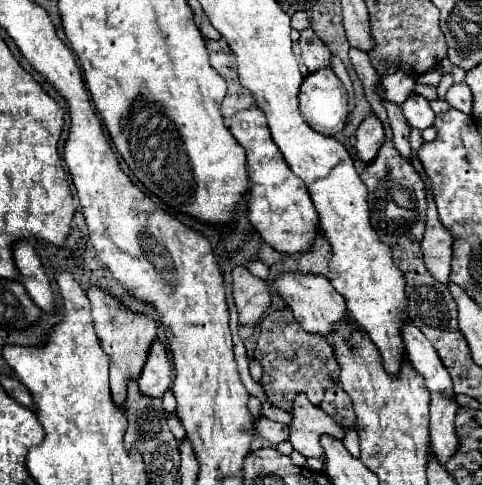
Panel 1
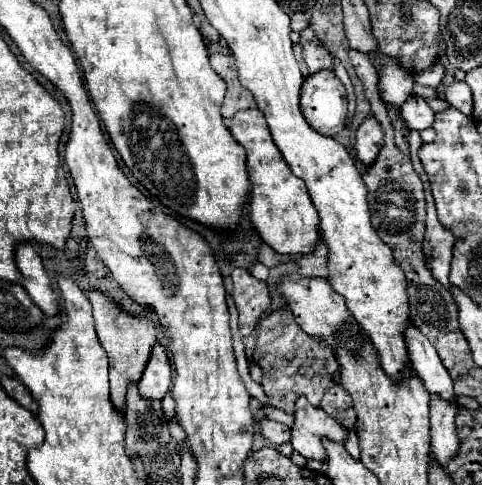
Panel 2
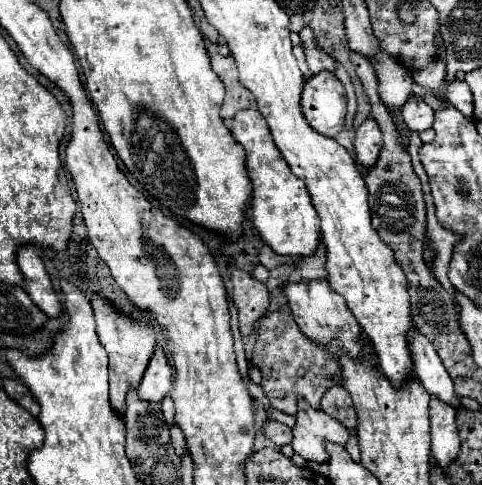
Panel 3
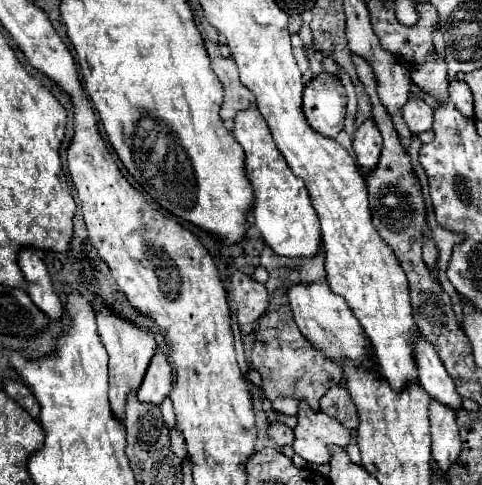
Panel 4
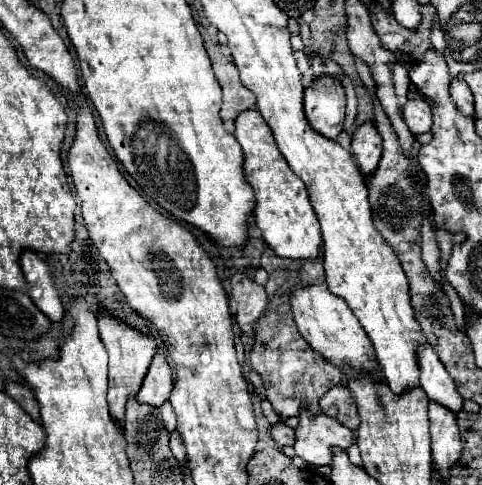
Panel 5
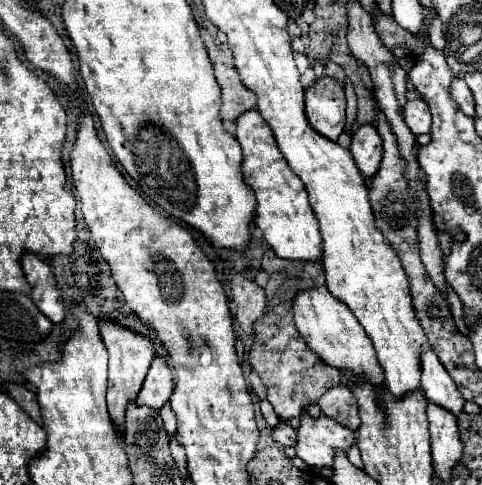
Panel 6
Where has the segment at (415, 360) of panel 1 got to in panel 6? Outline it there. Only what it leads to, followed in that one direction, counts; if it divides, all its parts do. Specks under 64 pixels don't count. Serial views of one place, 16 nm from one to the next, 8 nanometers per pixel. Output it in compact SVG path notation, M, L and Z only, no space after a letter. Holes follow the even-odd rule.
M426 350L422 354L422 388L428 402L434 402L454 416L458 416L464 408L464 398L460 396L456 384L440 364L434 350Z

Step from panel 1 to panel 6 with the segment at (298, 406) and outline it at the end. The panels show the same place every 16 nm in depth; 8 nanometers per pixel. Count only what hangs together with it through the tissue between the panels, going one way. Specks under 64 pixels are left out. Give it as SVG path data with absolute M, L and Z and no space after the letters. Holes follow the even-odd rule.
M308 414L302 416L302 426L298 428L296 454L308 466L332 468L336 452L348 452L354 446L356 434L348 428L336 424L326 416L312 420Z

